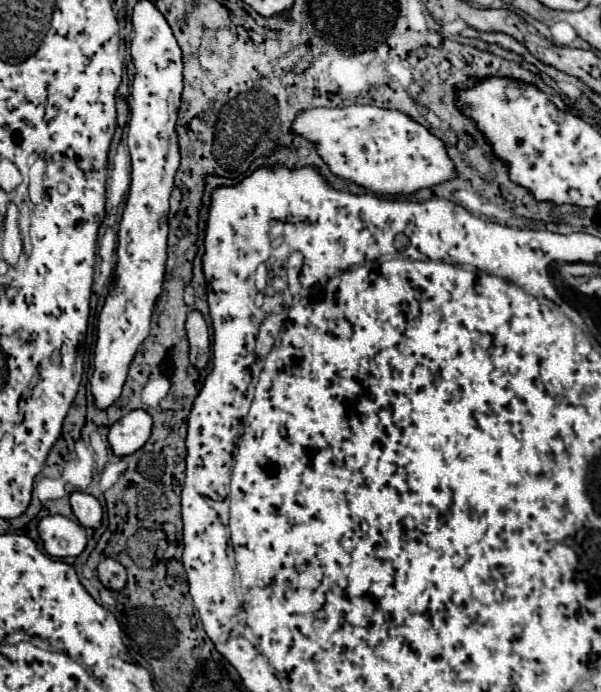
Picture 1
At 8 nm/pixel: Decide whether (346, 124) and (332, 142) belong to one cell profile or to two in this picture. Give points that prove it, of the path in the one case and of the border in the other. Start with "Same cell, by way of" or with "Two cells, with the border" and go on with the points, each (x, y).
Same cell, by way of (328, 141)

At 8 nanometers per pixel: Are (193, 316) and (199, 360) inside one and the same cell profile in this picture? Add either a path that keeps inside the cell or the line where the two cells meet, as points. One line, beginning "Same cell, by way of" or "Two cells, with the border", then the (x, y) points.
Same cell, by way of (198, 338)

